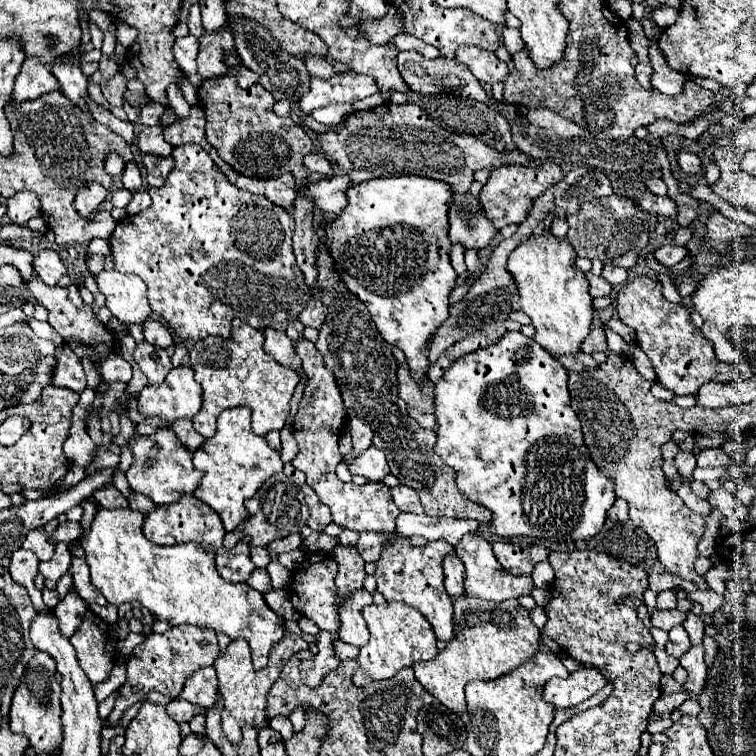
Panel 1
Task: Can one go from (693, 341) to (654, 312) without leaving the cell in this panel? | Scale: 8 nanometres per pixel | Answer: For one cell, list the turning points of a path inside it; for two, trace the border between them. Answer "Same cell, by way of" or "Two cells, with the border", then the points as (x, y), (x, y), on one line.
Same cell, by way of (688, 336), (654, 332)

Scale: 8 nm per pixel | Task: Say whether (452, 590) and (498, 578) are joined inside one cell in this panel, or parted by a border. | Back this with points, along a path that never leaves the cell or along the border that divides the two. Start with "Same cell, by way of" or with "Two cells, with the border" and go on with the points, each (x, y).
Two cells, with the border (454, 549), (457, 553), (458, 559), (461, 559), (464, 564), (465, 593)

